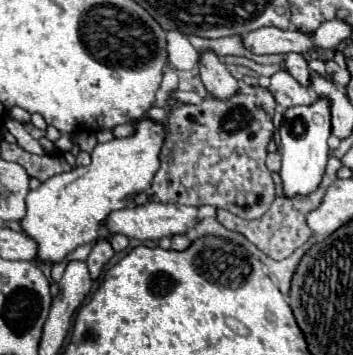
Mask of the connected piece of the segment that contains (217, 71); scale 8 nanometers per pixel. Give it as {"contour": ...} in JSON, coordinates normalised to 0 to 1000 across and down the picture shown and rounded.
{"contour":[[[572,146],[567,158],[567,220],[584,242],[584,254],[623,282],[657,276],[669,265],[674,225],[646,203],[646,192],[618,169],[606,146]]]}

